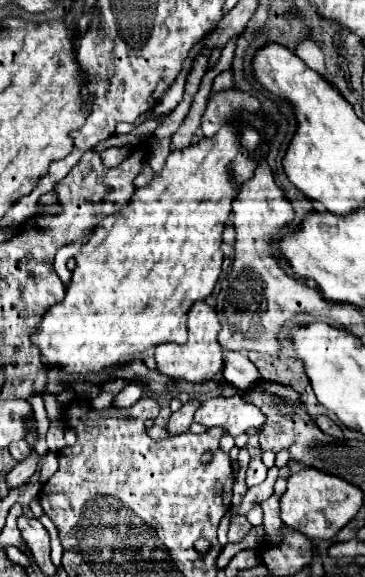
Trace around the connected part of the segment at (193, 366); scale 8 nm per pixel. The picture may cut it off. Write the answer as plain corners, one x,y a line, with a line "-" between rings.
200,300
192,306
192,310
188,312
188,336
190,340
186,344
174,344
174,342
166,342
164,346
156,348
156,364
158,364
158,372
164,376
172,376
172,378
184,378
192,384
198,382
208,382
212,380
220,370
222,370
222,346
218,344
218,332
222,330
220,322
218,322
218,314
216,308
210,306
208,302

